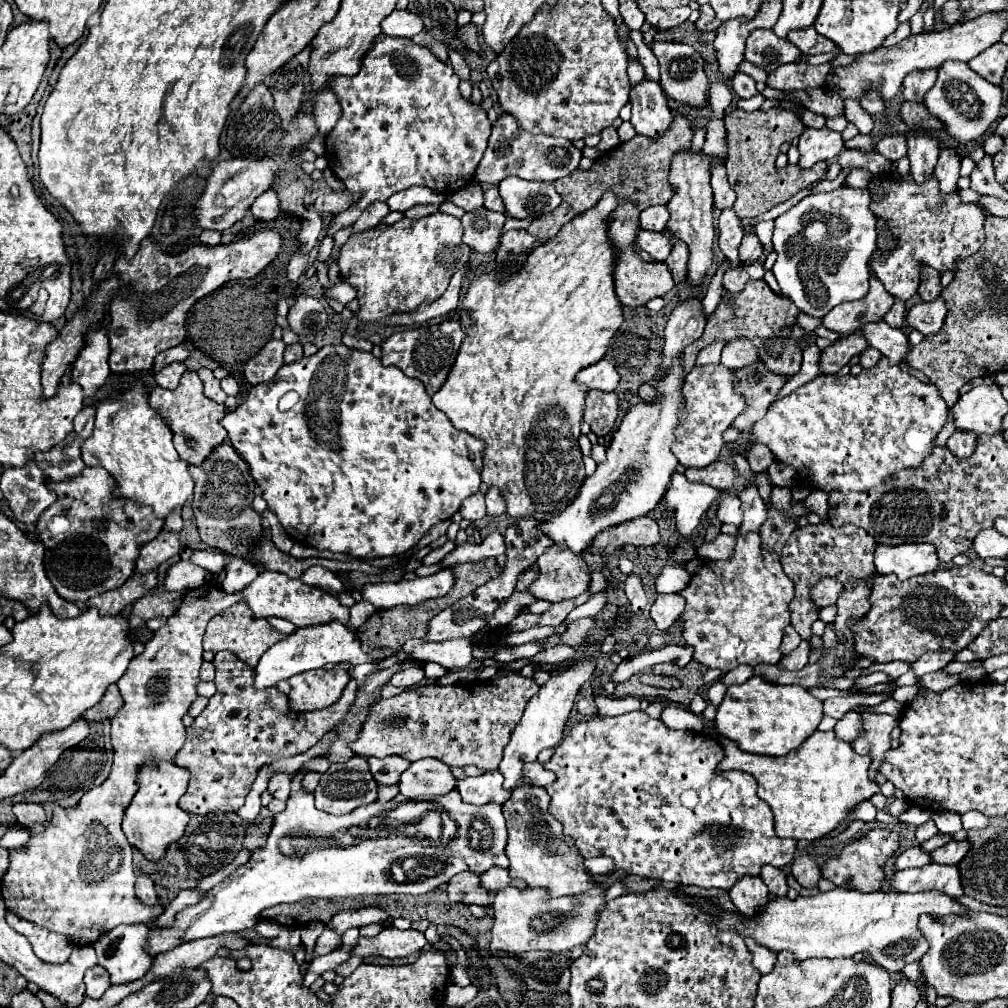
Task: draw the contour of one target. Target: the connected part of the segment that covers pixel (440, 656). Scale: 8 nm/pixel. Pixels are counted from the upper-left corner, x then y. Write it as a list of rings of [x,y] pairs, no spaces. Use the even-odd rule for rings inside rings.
[[[410,639],[402,647],[402,653],[416,655],[420,661],[434,661],[446,669],[462,669],[472,663],[472,643],[470,639],[448,639],[442,643],[420,643],[420,639]]]

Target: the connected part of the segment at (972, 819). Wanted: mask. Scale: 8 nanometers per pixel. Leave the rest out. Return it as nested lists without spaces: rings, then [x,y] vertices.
[[[970,811],[970,813],[962,815],[962,823],[964,823],[964,829],[982,829],[988,825],[988,817],[982,813]]]

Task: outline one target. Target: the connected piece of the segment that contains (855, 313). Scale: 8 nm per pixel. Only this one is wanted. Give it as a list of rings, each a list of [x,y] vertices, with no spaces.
[[[872,275],[868,295],[860,301],[838,305],[822,319],[822,325],[830,331],[836,331],[840,337],[848,337],[856,333],[860,327],[864,327],[866,323],[880,321],[890,311],[892,303],[894,297],[888,295],[884,285],[878,283]]]

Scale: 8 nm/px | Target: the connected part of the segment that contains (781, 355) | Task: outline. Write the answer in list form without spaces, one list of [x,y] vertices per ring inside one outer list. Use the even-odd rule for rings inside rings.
[[[764,279],[748,281],[744,291],[732,295],[732,299],[734,299],[734,307],[728,307],[728,305],[720,303],[716,313],[708,319],[704,335],[696,343],[692,343],[684,349],[684,355],[682,355],[684,375],[696,365],[696,355],[702,347],[706,347],[708,343],[712,343],[716,339],[722,339],[722,341],[730,343],[738,335],[742,335],[758,347],[760,359],[766,363],[768,371],[774,371],[776,375],[784,375],[786,379],[794,377],[800,371],[800,365],[802,365],[802,349],[798,345],[798,339],[802,335],[806,335],[806,331],[796,325],[796,315],[800,313],[798,307],[788,297],[778,297],[766,285]]]

